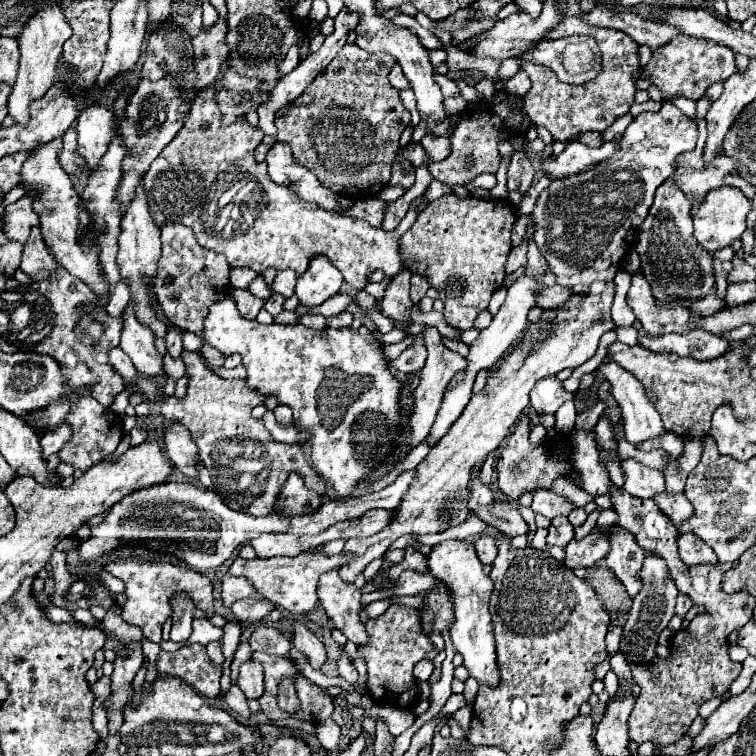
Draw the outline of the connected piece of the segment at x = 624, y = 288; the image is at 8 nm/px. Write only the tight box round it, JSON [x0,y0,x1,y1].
[611,269,636,327]

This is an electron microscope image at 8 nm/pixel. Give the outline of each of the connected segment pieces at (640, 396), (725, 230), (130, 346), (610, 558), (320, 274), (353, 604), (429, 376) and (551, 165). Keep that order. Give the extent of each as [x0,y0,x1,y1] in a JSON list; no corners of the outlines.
[[597,362,665,444],[693,186,753,250],[121,300,165,376],[605,524,645,598],[295,256,343,306],[319,570,369,646],[405,326,465,446],[541,140,617,178]]

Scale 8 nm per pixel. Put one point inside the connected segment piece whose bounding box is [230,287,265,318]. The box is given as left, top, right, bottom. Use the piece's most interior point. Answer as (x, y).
(249, 305)

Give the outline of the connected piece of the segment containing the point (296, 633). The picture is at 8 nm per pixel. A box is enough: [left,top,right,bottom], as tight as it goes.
[293,620,327,668]

